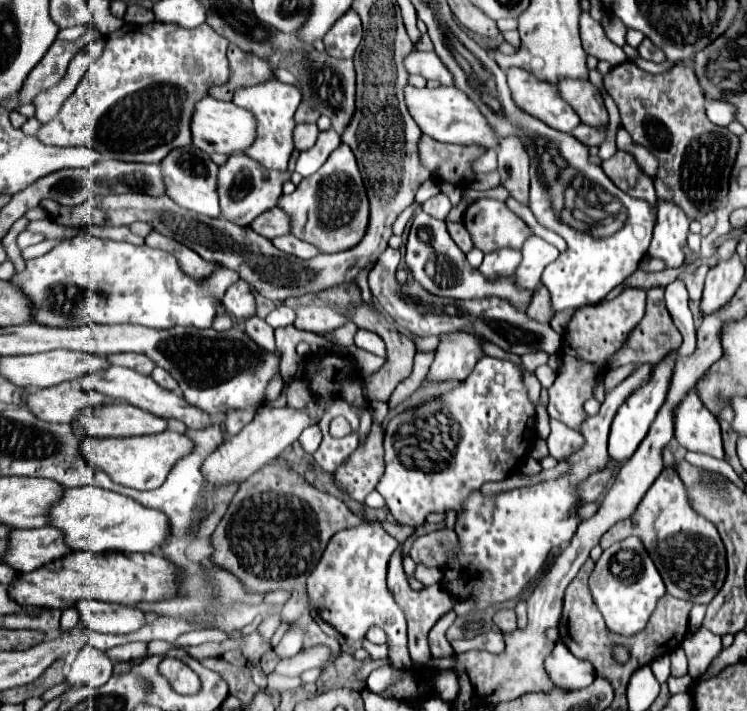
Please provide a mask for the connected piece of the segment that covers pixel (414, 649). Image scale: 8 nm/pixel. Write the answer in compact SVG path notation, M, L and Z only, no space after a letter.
M401 547L395 549L395 553L391 555L389 573L387 573L387 585L389 585L389 591L393 593L395 601L403 609L405 617L407 617L407 625L409 625L409 653L411 653L411 659L417 665L425 665L431 659L431 651L429 651L429 643L427 643L427 633L431 631L431 627L437 623L437 619L441 615L445 615L447 611L453 609L455 599L451 599L451 595L447 595L447 591L443 591L441 585L431 585L431 587L425 587L423 591L413 591L409 587L409 583L407 583L405 571L403 571L403 551L401 551Z

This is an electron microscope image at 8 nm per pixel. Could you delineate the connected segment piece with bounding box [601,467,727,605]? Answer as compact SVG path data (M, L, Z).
M671 467L661 471L657 481L641 499L635 513L625 521L615 523L601 537L601 549L607 549L613 543L623 541L631 535L639 537L643 547L647 547L647 553L651 555L659 575L663 577L669 595L707 605L723 587L727 575L723 541L709 519L691 511L683 481L679 479L679 475L675 475Z

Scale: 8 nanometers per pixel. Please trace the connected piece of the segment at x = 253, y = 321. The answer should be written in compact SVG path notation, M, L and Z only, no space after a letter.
M251 317L245 323L245 333L255 339L255 343L259 343L259 347L263 347L265 351L275 351L275 337L273 337L273 327L267 325L263 319L259 317Z

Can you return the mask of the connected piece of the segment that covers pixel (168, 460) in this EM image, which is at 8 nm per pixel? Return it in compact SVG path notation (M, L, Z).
M157 433L157 435L141 435L141 437L123 437L123 439L91 439L89 435L81 439L79 451L87 463L93 463L97 469L107 473L113 483L121 483L123 487L147 491L157 489L167 479L171 467L193 451L193 443L183 433Z

